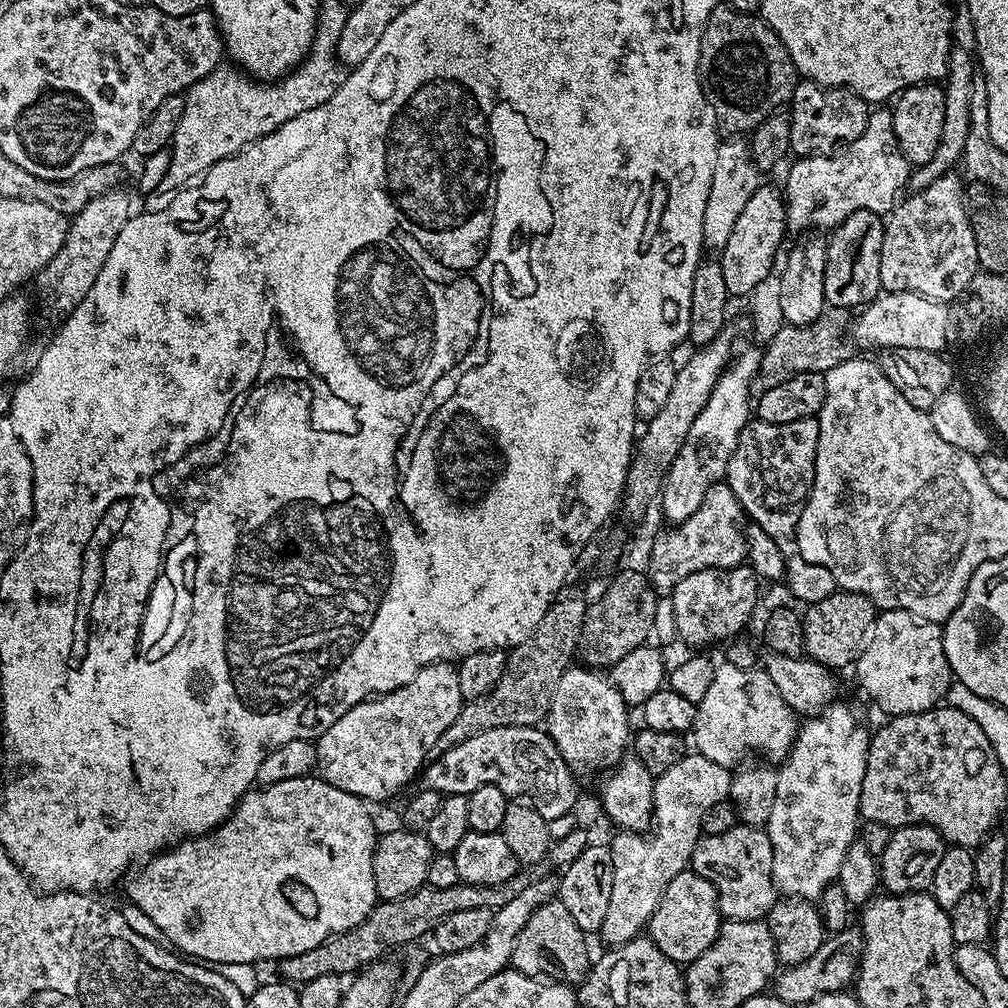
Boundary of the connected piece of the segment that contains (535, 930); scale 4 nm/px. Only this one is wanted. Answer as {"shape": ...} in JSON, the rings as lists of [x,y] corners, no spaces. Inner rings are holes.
{"shape":[[[553,898],[538,906],[529,916],[525,928],[516,936],[513,942],[513,954],[511,967],[517,972],[534,976],[537,978],[547,978],[553,982],[563,982],[569,986],[576,986],[587,977],[590,967],[590,956],[588,960],[588,940],[589,937],[580,929],[578,922],[574,922],[573,916],[566,911],[566,906],[562,906],[559,898]]]}

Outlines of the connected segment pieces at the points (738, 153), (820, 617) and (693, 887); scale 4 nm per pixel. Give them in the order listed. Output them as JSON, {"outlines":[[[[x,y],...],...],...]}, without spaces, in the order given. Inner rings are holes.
{"outlines":[[[[728,138],[718,146],[718,158],[714,158],[714,178],[710,178],[710,194],[706,198],[706,214],[702,214],[704,247],[722,250],[730,239],[730,230],[738,223],[746,202],[762,187],[762,173],[757,168],[748,149],[748,140]]],[[[845,590],[834,591],[830,598],[807,605],[802,612],[806,656],[831,670],[855,665],[877,615],[878,609],[870,598]]],[[[694,871],[679,872],[666,886],[654,914],[648,920],[646,935],[649,940],[676,964],[687,966],[698,954],[714,943],[720,933],[722,917],[714,886]]]]}

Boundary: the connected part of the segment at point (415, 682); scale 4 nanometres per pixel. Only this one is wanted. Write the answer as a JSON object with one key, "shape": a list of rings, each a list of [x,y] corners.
{"shape":[[[452,662],[431,664],[418,670],[418,674],[414,674],[414,678],[406,682],[406,686],[363,700],[358,706],[346,710],[346,714],[342,714],[342,718],[338,718],[338,722],[334,722],[334,726],[330,726],[330,730],[326,730],[314,742],[315,771],[320,779],[330,782],[330,786],[338,786],[338,790],[346,790],[360,797],[365,802],[388,800],[402,791],[414,776],[421,775],[422,769],[433,755],[438,738],[442,738],[442,730],[446,730],[446,726],[450,726],[454,718],[458,718],[466,703],[462,690],[458,690],[456,669],[457,665]]]}

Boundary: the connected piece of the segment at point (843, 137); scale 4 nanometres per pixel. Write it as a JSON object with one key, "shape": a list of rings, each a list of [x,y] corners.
{"shape":[[[801,79],[790,101],[790,149],[797,157],[830,156],[847,150],[868,125],[869,105],[847,88],[826,88]]]}

